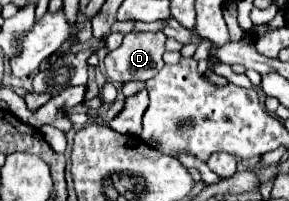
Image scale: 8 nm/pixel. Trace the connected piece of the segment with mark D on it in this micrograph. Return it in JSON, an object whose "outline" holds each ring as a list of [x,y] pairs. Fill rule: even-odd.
{"outline":[[[130,32],[130,34],[126,34],[122,46],[108,52],[108,56],[104,60],[108,78],[118,84],[124,84],[130,80],[142,80],[142,82],[150,80],[164,66],[164,60],[162,60],[164,42],[166,42],[166,36],[162,32]]]}

